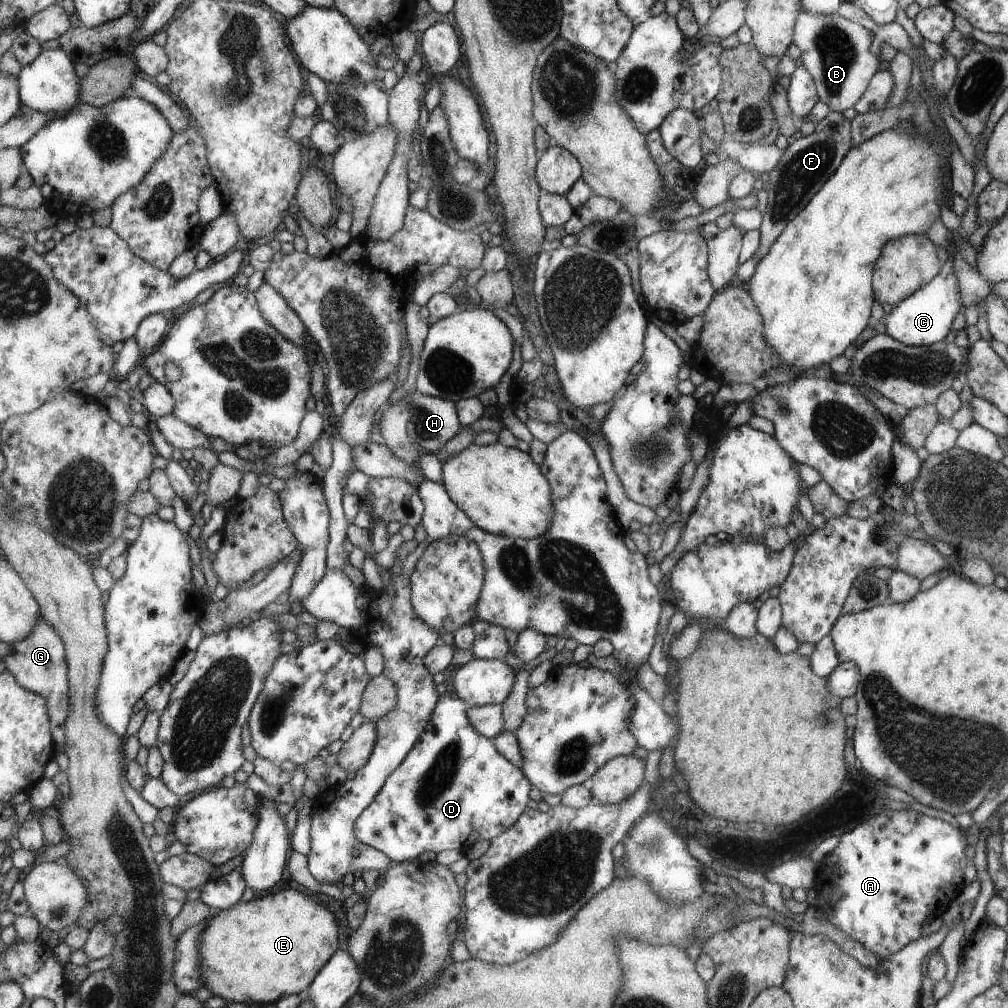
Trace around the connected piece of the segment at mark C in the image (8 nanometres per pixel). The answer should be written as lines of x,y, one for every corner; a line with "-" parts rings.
953,257
943,261
942,270
929,283
918,288
913,295
908,296
897,304
891,312
881,320
885,326
885,334
909,346
929,346
942,341
945,334
949,334
949,324
953,322
955,314
959,312
959,290
953,272

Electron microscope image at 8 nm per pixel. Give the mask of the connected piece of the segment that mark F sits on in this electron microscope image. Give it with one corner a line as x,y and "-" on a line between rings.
829,111
827,116
814,124
811,134
794,140
786,147
786,154
772,170
771,179
765,185
767,198
765,212
761,216
758,228
760,236
758,248
749,259
738,266
739,282
745,282
753,274
757,262
765,256
787,222
807,204
811,196
829,178
850,147
850,121
837,111

